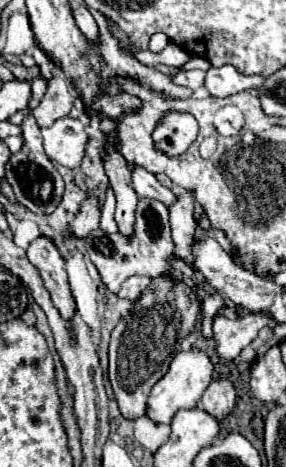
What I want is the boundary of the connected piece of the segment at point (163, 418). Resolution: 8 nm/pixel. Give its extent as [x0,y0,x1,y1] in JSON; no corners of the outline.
[147,348,213,424]

